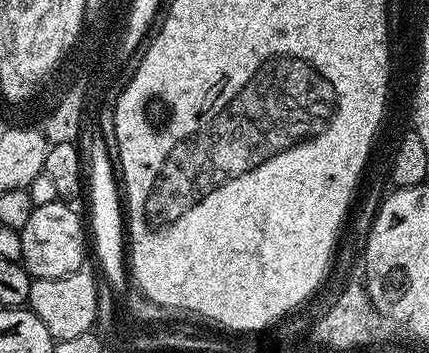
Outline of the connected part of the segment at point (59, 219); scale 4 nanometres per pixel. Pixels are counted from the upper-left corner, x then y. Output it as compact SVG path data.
M60 200L53 204L36 206L25 228L20 230L22 265L30 277L60 279L84 267L87 232L70 203Z

